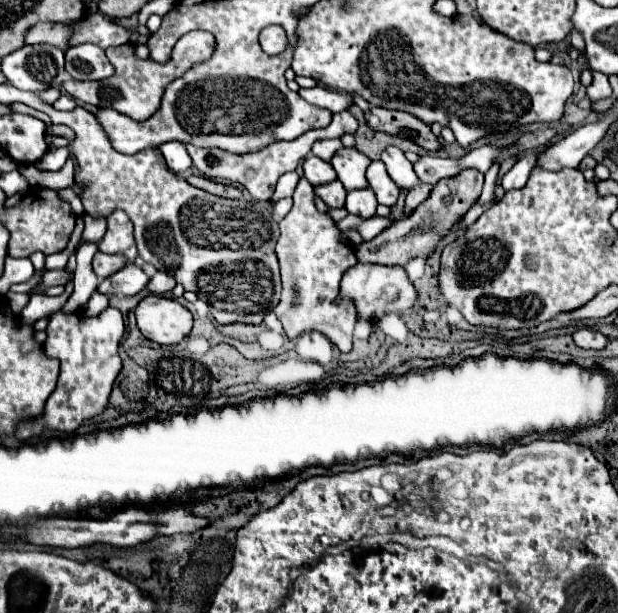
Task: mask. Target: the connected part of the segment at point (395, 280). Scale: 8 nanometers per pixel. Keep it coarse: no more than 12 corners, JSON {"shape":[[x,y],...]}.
{"shape":[[353,265],[337,301],[379,321],[405,313],[417,291],[403,267]]}

